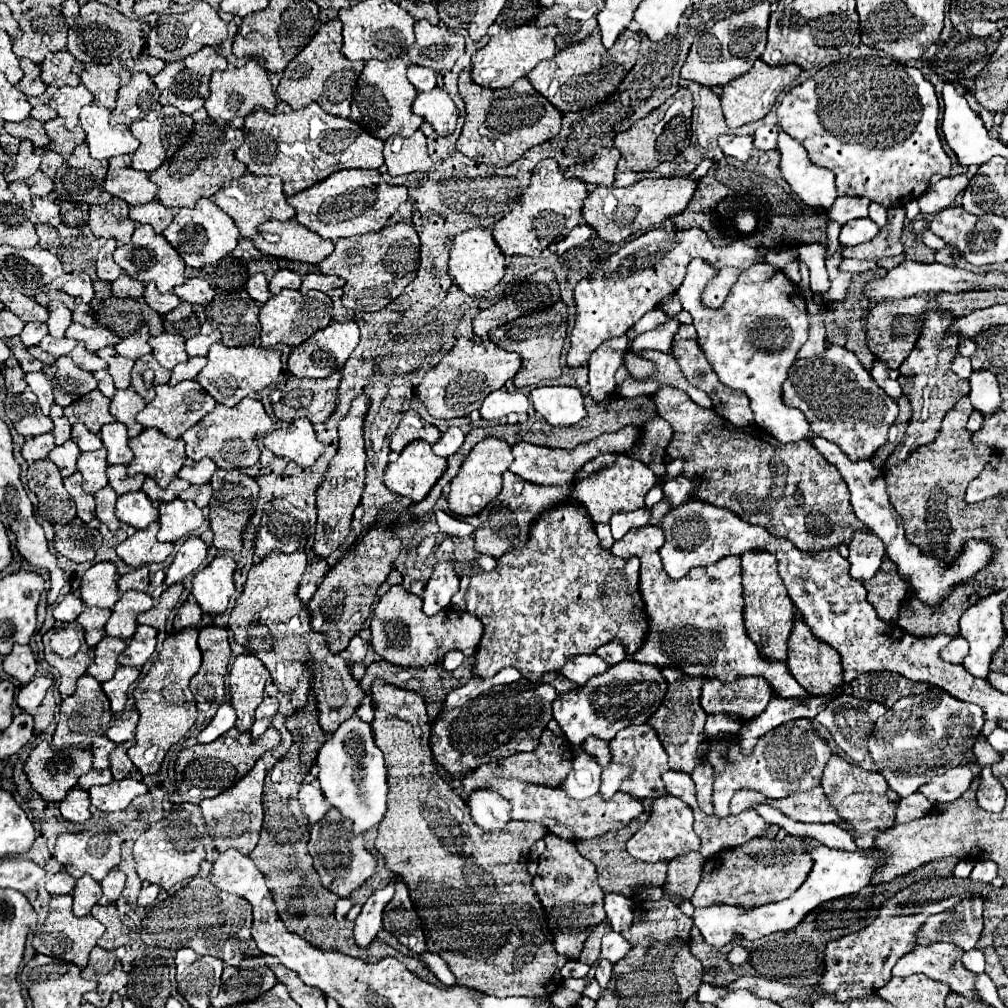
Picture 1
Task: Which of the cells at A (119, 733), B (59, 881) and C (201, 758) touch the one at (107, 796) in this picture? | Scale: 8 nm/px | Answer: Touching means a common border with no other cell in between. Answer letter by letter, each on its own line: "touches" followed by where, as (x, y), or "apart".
A: apart
B: apart
C: apart

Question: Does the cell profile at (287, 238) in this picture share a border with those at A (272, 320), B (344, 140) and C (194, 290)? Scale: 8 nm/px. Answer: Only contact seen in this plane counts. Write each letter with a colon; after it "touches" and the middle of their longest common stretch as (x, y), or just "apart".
A: apart
B: apart
C: apart

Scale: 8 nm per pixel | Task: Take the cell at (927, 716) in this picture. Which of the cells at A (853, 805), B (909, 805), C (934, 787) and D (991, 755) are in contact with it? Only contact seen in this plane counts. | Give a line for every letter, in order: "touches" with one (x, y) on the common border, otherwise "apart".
A: touches (886, 782)
B: touches (909, 795)
C: touches (940, 774)
D: touches (974, 743)

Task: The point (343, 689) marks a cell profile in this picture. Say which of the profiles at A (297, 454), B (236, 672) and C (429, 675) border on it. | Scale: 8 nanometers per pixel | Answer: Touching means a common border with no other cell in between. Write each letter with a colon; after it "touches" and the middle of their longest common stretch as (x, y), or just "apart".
A: apart
B: touches (261, 662)
C: touches (361, 689)

